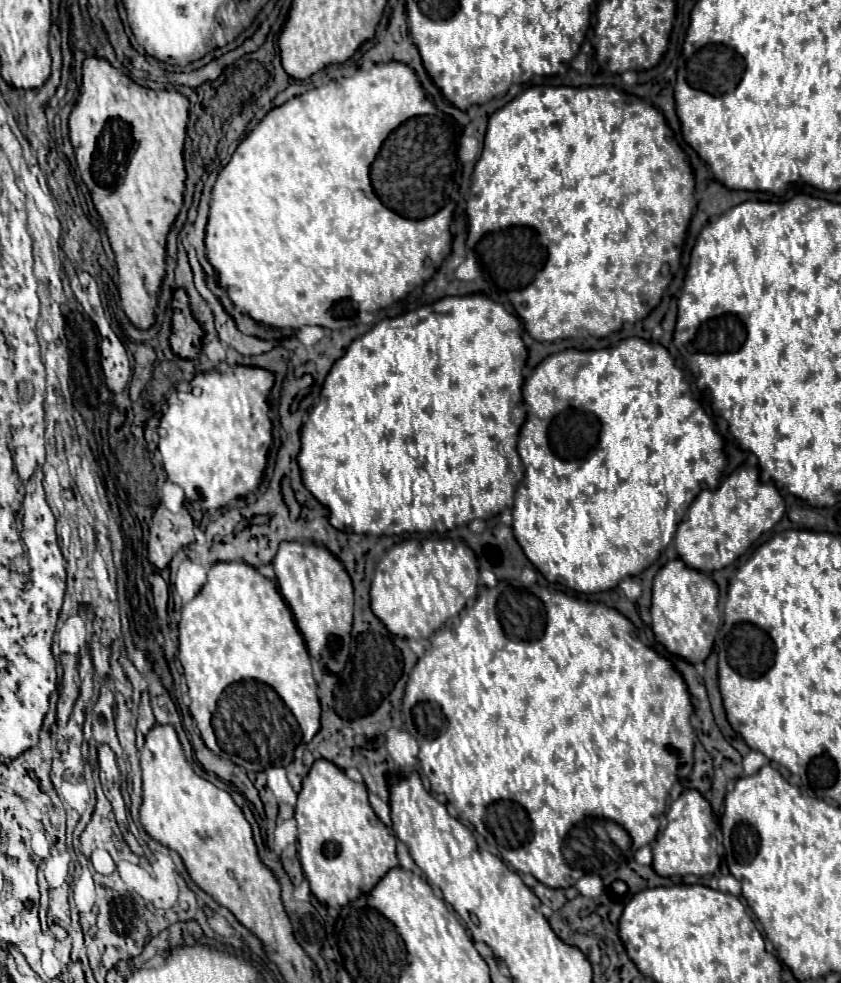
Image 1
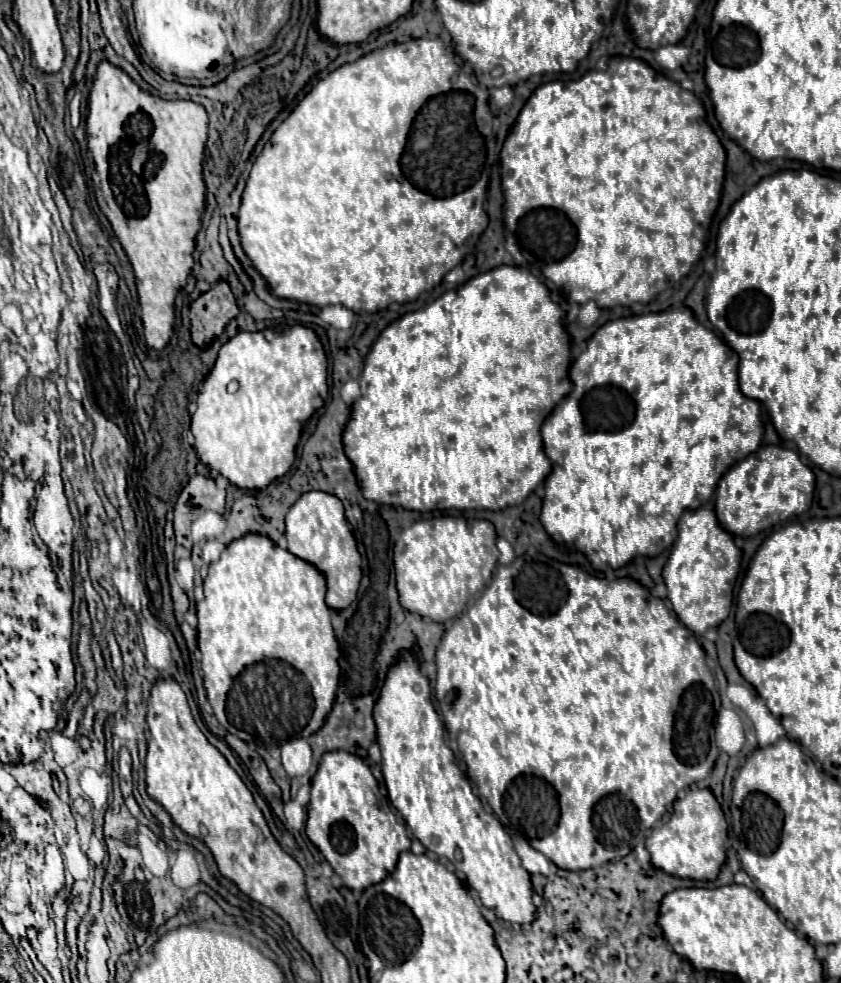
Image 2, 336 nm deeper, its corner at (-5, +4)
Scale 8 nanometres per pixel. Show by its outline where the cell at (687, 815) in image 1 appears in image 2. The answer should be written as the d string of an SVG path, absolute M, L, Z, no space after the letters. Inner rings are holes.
M688 789L682 799L674 803L670 821L652 829L646 839L646 849L652 855L652 865L682 879L714 881L726 859L725 842L728 824L720 803L710 789Z

